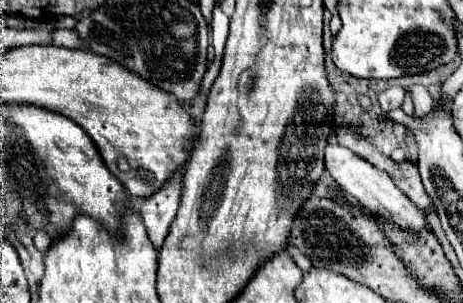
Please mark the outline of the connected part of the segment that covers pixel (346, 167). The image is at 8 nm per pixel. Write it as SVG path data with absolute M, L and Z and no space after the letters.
M335 142L327 144L325 148L325 170L333 176L333 180L341 186L341 190L353 198L355 202L359 202L363 208L369 208L371 212L377 212L379 216L385 216L389 220L393 220L395 224L399 224L405 230L421 230L421 228L429 228L427 226L427 218L423 214L421 208L417 208L391 180L391 176L387 172L377 170L373 164L369 164L365 158L357 156L355 152L351 152L349 148L343 148Z

